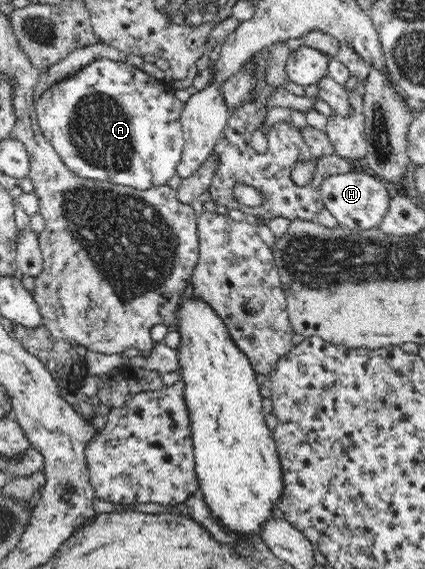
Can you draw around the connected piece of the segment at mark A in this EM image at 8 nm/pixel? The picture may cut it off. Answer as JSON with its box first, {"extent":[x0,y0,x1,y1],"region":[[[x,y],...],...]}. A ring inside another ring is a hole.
{"extent":[35,59,185,190],"region":[[[100,59],[88,62],[76,74],[68,76],[49,89],[45,90],[40,98],[35,100],[35,108],[38,114],[38,125],[44,133],[46,140],[56,149],[56,153],[64,161],[64,164],[76,175],[83,179],[89,178],[94,180],[103,180],[112,184],[130,186],[138,190],[148,190],[152,186],[164,186],[166,182],[177,173],[177,164],[182,156],[185,140],[181,127],[181,115],[184,109],[185,102],[180,101],[170,83],[160,78],[152,77],[147,72],[140,70],[137,66],[130,62],[113,61],[110,59]]]}

